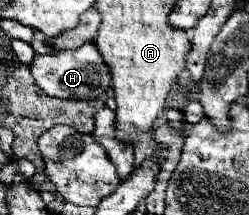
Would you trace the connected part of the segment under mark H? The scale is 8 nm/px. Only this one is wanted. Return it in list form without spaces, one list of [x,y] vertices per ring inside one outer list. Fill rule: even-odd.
[[[85,43],[71,53],[61,51],[59,55],[37,55],[31,63],[31,75],[47,95],[61,99],[103,99],[111,87],[109,69],[103,63],[95,43]]]

